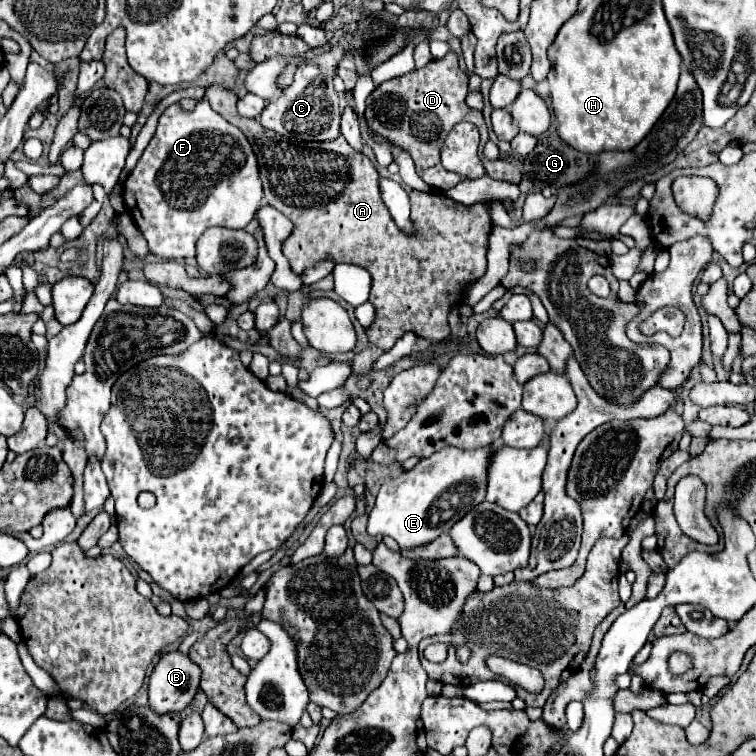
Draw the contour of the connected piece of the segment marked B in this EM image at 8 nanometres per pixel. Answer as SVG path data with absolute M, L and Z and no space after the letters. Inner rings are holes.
M179 652L165 654L149 680L149 706L159 716L183 712L199 690L199 666Z

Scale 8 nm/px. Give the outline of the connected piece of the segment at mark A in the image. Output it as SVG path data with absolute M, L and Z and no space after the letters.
M211 84L205 88L205 98L227 122L237 126L247 136L259 162L259 174L267 204L283 212L293 222L293 232L283 242L283 254L295 274L303 274L307 268L315 266L321 260L363 266L373 278L369 302L375 306L375 320L365 330L365 334L371 344L383 350L391 350L393 344L409 330L431 342L439 342L449 336L449 312L465 302L465 292L487 272L487 248L489 234L493 228L489 202L475 202L473 206L465 206L457 204L451 198L445 198L445 194L427 194L411 190L409 200L413 232L405 234L397 228L387 208L383 206L377 184L377 168L365 154L353 150L343 136L331 142L287 140L275 132L267 132L257 120L239 116L235 108L237 94L229 88L221 84Z

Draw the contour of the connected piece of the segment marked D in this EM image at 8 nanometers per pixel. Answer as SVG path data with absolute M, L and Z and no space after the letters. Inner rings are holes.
M450 51L439 60L431 60L421 70L411 70L403 76L397 76L397 78L391 78L379 84L367 98L365 116L373 132L403 146L411 154L421 180L425 180L429 186L443 190L443 192L453 188L459 182L459 176L445 170L439 158L443 140L447 138L451 128L457 122L467 120L479 128L481 148L489 140L483 114L479 110L469 108L465 102L467 86L469 86L469 78L459 68L459 56Z

